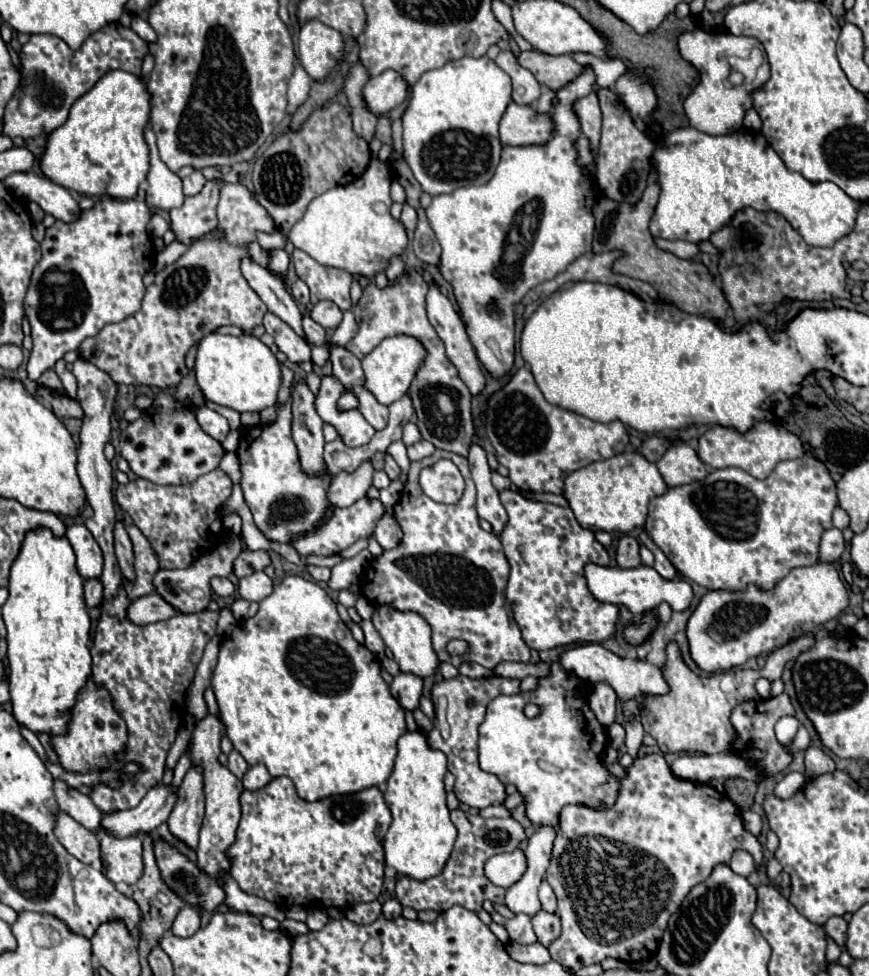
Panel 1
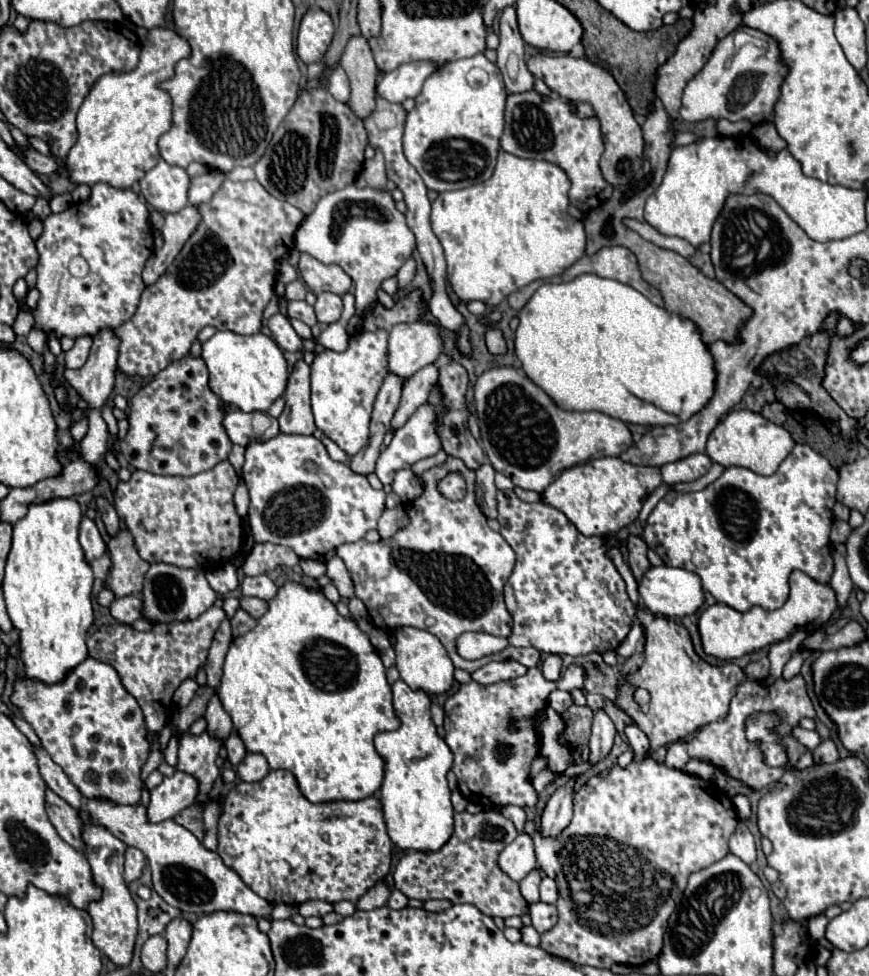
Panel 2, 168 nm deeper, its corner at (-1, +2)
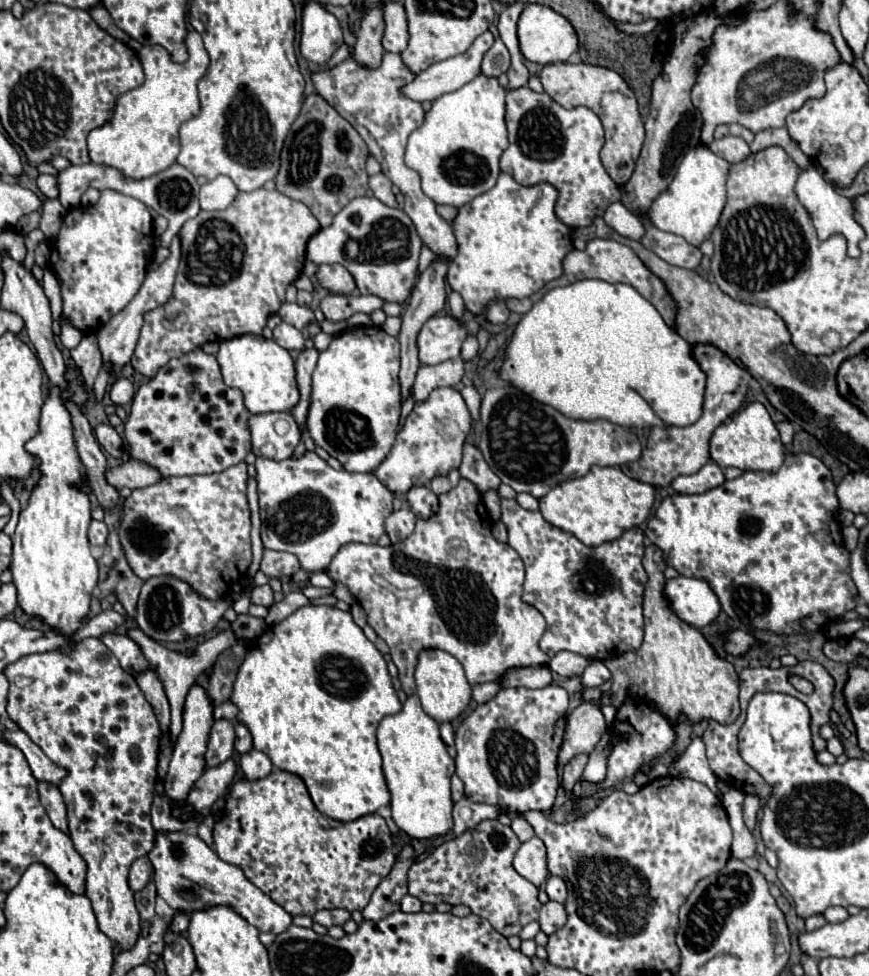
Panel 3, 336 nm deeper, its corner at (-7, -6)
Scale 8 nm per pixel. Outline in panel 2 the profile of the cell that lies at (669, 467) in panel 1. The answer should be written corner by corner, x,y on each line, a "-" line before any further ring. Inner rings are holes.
693,453
679,461
665,463
661,467
661,475
667,485
691,483
691,481
697,481
699,477
703,477
711,469
711,465
713,465
713,461
705,453

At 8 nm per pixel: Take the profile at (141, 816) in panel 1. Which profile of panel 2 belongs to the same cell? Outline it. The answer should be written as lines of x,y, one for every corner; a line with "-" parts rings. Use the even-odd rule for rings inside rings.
175,771
171,777
165,777
155,789
151,789
147,821
161,823
165,819
173,819
179,811
195,803
195,795
197,781
183,771

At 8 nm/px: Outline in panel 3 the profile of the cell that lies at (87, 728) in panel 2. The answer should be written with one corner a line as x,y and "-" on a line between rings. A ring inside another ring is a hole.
83,639
55,651
21,657
7,665
3,675
9,681
7,715
55,765
67,771
59,783
59,791
67,805
69,837
77,853
87,863
85,887
87,897
93,903
99,929
115,941
121,951
131,949
139,935
139,913
135,909
133,891
127,885
127,873
131,863
147,855
155,845
155,829
151,825
149,809
157,781
157,747
161,739
157,717
135,683
135,677
119,665
117,657
101,639

